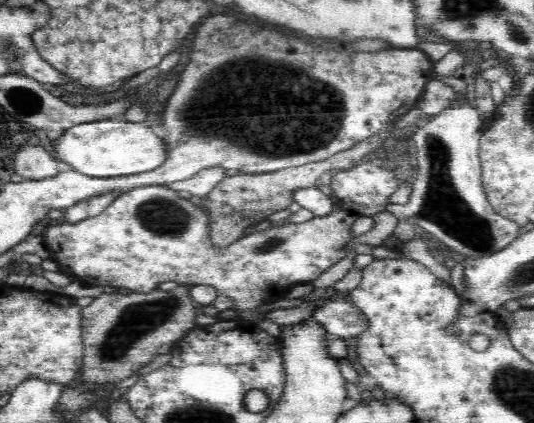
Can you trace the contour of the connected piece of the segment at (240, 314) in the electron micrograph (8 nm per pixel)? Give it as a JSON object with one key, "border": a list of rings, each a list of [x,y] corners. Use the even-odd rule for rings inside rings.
{"border":[[[369,157],[351,169],[336,171],[332,177],[330,186],[333,190],[331,198],[334,200],[336,208],[332,210],[329,215],[323,216],[322,218],[314,216],[309,221],[303,223],[277,224],[266,230],[239,238],[237,241],[230,243],[224,248],[213,246],[213,244],[211,244],[208,218],[205,210],[201,206],[193,204],[189,199],[179,196],[177,191],[171,189],[171,186],[166,187],[165,185],[148,185],[136,187],[127,192],[122,192],[117,199],[114,199],[113,203],[111,203],[109,207],[105,207],[105,209],[103,209],[103,213],[92,218],[85,218],[83,221],[75,223],[63,222],[62,224],[57,223],[56,225],[48,225],[43,230],[41,237],[44,247],[50,253],[50,258],[56,261],[63,273],[72,279],[77,279],[87,285],[109,285],[117,289],[125,287],[125,289],[130,289],[132,292],[143,293],[149,293],[150,291],[157,290],[157,287],[159,287],[161,283],[165,283],[165,281],[175,281],[178,285],[209,285],[218,291],[218,295],[223,295],[234,301],[234,307],[232,312],[228,314],[229,316],[258,323],[259,327],[263,328],[266,333],[280,337],[283,331],[282,327],[275,323],[268,323],[267,320],[261,320],[263,319],[263,314],[266,314],[266,310],[280,304],[282,297],[286,296],[287,293],[291,291],[291,288],[295,287],[296,284],[312,282],[314,279],[317,279],[323,271],[327,271],[331,265],[335,265],[337,261],[345,259],[345,250],[343,249],[345,249],[345,245],[347,245],[347,243],[351,243],[351,240],[353,239],[353,233],[351,233],[351,226],[353,223],[357,221],[358,217],[369,217],[371,215],[375,215],[375,213],[387,211],[389,197],[399,189],[399,179],[397,179],[397,175],[395,175],[395,171],[393,171],[392,168],[387,169],[382,166],[381,162],[377,162],[374,158]]]}

